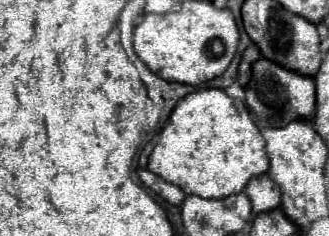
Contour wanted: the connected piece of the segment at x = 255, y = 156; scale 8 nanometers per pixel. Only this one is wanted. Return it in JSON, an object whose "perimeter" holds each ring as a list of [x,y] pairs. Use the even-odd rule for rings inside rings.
{"perimeter":[[[209,87],[181,99],[149,157],[147,169],[181,187],[187,195],[219,199],[241,193],[251,177],[267,173],[269,157],[261,127],[251,117],[247,105],[229,97],[223,89]]]}

